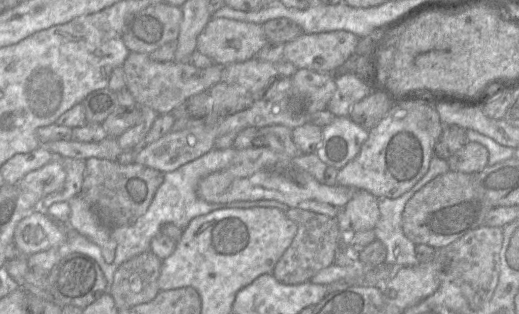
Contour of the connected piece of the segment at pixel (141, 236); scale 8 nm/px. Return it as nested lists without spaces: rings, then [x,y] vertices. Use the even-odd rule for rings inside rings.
[[[233,147],[227,149],[212,149],[206,154],[180,166],[174,171],[165,172],[163,183],[157,189],[146,213],[140,216],[132,225],[111,229],[112,238],[116,241],[115,255],[111,263],[105,261],[99,246],[70,228],[68,220],[71,210],[68,202],[56,202],[52,204],[46,210],[46,214],[58,223],[63,224],[62,228],[66,233],[66,242],[64,245],[65,252],[81,253],[93,258],[98,263],[107,280],[107,292],[105,293],[109,293],[114,273],[117,268],[132,257],[148,251],[152,238],[160,233],[160,227],[165,223],[172,223],[177,227],[184,229],[193,218],[219,209],[271,207],[280,209],[283,212],[290,209],[286,204],[268,199],[233,201],[227,203],[209,203],[200,199],[196,194],[199,181],[213,172],[227,168],[231,164],[235,155],[236,150]]]

